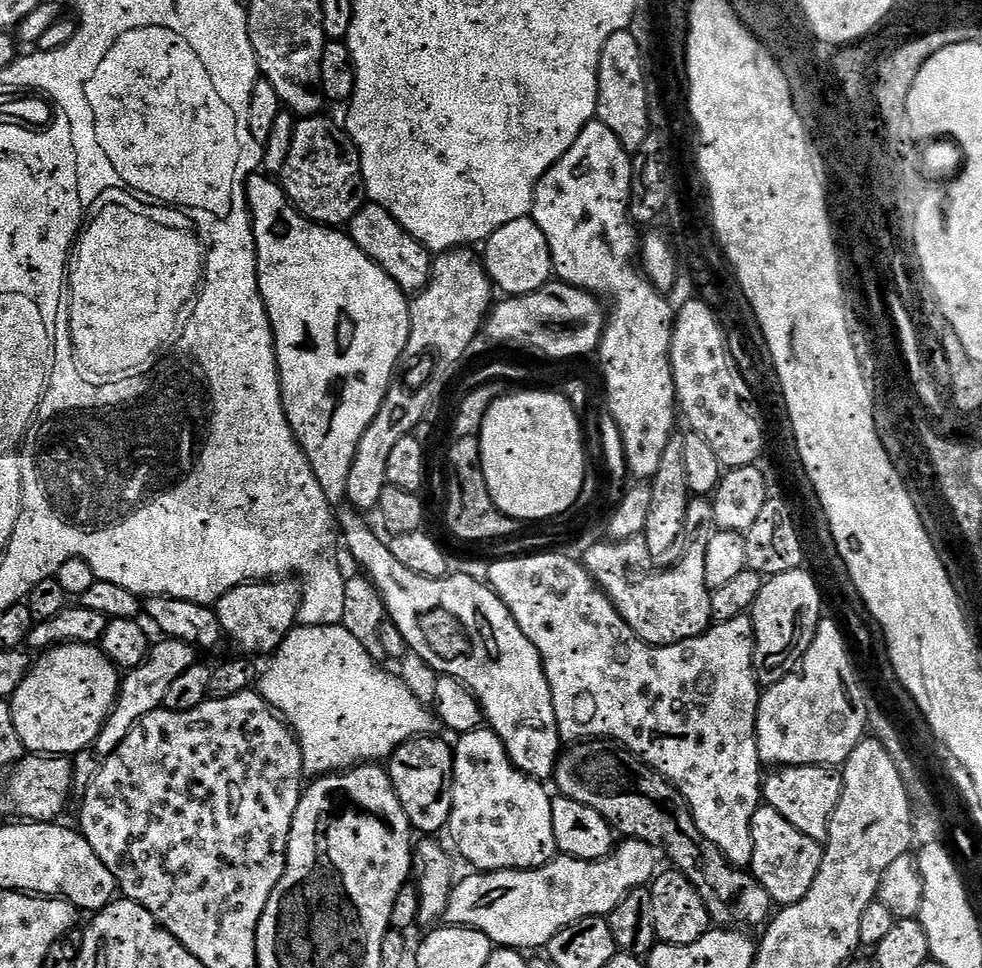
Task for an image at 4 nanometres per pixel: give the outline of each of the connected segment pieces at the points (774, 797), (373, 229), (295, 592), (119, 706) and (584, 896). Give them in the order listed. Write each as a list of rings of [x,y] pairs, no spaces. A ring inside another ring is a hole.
[[[803,764],[789,768],[780,766],[769,772],[772,773],[769,776],[767,773],[762,780],[763,803],[778,810],[778,814],[782,814],[790,826],[802,830],[806,838],[827,841],[830,818],[834,818],[834,810],[838,810],[838,798],[842,798],[843,775],[835,767],[823,764]]]
[[[365,203],[364,208],[358,210],[358,214],[354,214],[352,221],[347,224],[346,231],[375,264],[379,264],[382,270],[386,270],[386,274],[390,274],[390,278],[394,278],[396,285],[405,294],[423,292],[428,281],[432,279],[433,253],[422,246],[418,238],[406,234],[406,230],[402,230],[398,221],[389,212],[382,210],[382,206]]]
[[[280,578],[275,582],[249,582],[232,588],[214,607],[221,633],[241,648],[241,653],[272,654],[298,624],[302,588],[295,579]],[[296,583],[296,584],[295,584]]]
[[[160,638],[160,641],[151,645],[148,658],[142,662],[142,666],[131,669],[121,679],[120,693],[116,696],[116,703],[112,705],[112,711],[108,713],[107,720],[104,721],[100,737],[96,739],[94,745],[94,752],[97,752],[97,757],[103,758],[114,754],[114,750],[118,750],[118,746],[126,738],[126,734],[130,734],[130,730],[134,730],[134,726],[146,714],[155,712],[157,708],[161,707],[164,703],[164,695],[166,690],[170,690],[170,682],[174,682],[174,678],[178,678],[178,674],[182,674],[185,670],[190,670],[190,666],[198,663],[197,649],[191,648],[186,642],[181,640],[174,640],[171,638]]]
[[[624,838],[613,847],[609,856],[601,860],[579,860],[560,854],[541,868],[510,872],[477,871],[472,874],[476,876],[468,876],[465,880],[464,877],[457,879],[443,919],[452,926],[476,928],[482,934],[486,934],[486,938],[490,938],[493,945],[502,948],[543,949],[554,938],[554,934],[570,926],[570,922],[578,922],[578,918],[591,916],[607,918],[614,910],[614,906],[618,906],[618,902],[622,902],[622,898],[626,898],[626,894],[630,894],[632,889],[645,887],[658,871],[656,856],[658,857],[658,849],[654,846],[641,840]]]

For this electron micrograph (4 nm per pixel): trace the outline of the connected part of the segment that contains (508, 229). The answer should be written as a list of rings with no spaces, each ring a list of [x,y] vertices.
[[[531,215],[518,218],[518,222],[506,222],[506,226],[495,232],[483,248],[482,263],[488,279],[508,296],[528,296],[532,292],[540,291],[553,279],[550,242],[546,242],[546,234],[538,230]]]

